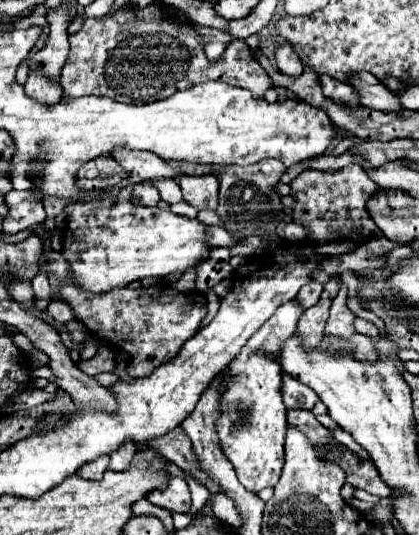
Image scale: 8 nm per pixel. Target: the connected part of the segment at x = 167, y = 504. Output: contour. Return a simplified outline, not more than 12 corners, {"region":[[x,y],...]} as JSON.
{"region":[[169,478],[163,492],[147,500],[167,512],[191,512],[191,494],[183,478]]}

